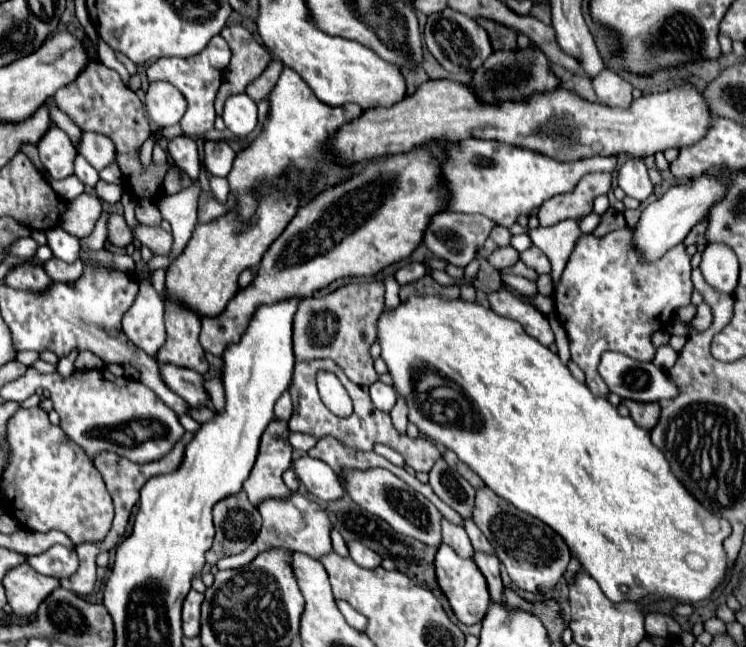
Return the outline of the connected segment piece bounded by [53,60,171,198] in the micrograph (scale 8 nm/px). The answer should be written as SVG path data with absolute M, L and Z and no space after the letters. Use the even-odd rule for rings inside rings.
M91 60L71 84L55 92L53 100L57 108L63 110L83 132L103 134L117 144L117 166L121 168L127 180L127 190L135 198L145 198L145 196L157 198L157 194L161 194L159 188L163 184L165 172L171 168L171 162L167 162L161 168L153 164L153 168L147 168L143 172L141 162L139 162L139 148L151 134L149 118L143 110L143 102L137 98L135 92L131 92L129 88L121 84L121 78L115 70L103 66L97 60Z

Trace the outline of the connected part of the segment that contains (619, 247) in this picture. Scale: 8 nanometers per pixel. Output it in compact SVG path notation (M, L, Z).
M631 228L609 232L603 238L583 234L567 260L559 290L555 292L557 316L567 330L571 360L585 372L587 386L599 396L607 396L605 384L597 374L603 352L617 350L635 360L651 362L655 348L649 336L671 322L675 308L691 304L691 264L685 246L679 244L655 264L641 264L641 254L633 250Z

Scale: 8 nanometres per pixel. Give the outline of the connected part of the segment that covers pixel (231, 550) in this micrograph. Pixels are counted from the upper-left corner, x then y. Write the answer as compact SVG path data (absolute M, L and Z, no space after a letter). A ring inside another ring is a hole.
M241 490L227 500L221 500L215 506L213 522L217 528L215 542L207 552L207 562L213 566L217 560L243 552L261 530L261 514L247 500L247 494Z

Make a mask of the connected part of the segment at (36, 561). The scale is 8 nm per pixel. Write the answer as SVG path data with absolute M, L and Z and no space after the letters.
M53 546L43 554L37 556L25 556L27 564L33 566L37 572L47 574L47 576L57 576L57 578L69 578L77 572L79 560L75 550L63 548L63 546Z

